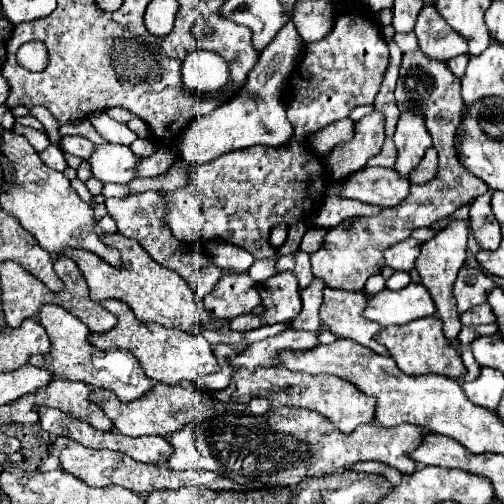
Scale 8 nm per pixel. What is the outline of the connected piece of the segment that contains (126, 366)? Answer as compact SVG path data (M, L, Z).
M45 306L39 312L37 320L47 330L47 336L51 340L51 352L31 356L29 362L33 366L51 370L55 374L55 378L81 380L85 384L111 390L119 396L121 402L131 402L131 400L143 398L155 386L155 382L151 382L151 378L143 372L141 364L135 360L135 356L131 356L131 352L125 352L125 350L107 350L105 352L101 348L91 346L91 342L89 342L91 330L77 316L71 316L65 308Z

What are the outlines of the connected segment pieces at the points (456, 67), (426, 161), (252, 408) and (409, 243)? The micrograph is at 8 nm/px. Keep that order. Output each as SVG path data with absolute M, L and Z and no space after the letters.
M461 54L461 56L451 58L447 64L449 64L451 72L453 72L457 78L463 78L463 72L465 72L465 68L467 68L467 62L469 62L469 56L467 56L467 54Z
M429 148L423 156L423 162L419 162L419 168L415 168L415 172L411 174L411 180L417 182L429 182L433 180L437 174L437 152L435 148Z
M253 398L253 400L249 402L249 414L253 414L253 416L265 414L265 412L269 412L269 410L271 410L271 404L267 404L267 400L263 400L263 398Z
M407 238L407 240L387 248L385 262L393 270L411 270L417 254L419 254L419 242L415 238Z

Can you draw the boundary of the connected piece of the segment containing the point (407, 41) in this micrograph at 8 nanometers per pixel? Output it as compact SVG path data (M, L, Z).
M409 32L409 34L395 34L393 40L401 48L401 52L411 52L411 50L417 48L417 40L415 40L415 34L413 32Z

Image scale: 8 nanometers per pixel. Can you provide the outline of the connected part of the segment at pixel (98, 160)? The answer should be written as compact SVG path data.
M103 144L95 146L95 152L85 160L91 166L91 172L103 184L127 184L135 178L135 164L139 158L127 148L119 144Z

